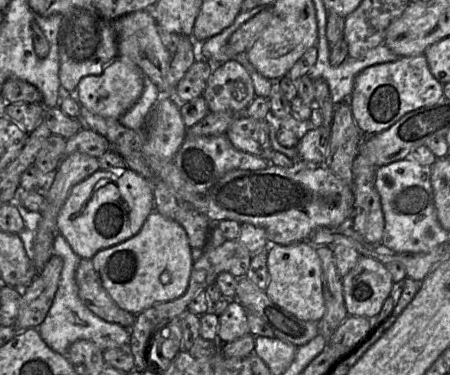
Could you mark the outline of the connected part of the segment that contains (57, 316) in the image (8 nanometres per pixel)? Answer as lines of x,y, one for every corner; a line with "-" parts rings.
58,232
53,243
53,254
63,260
58,288
52,305
38,329
43,341
55,352
66,356
70,345
77,340
90,340
102,351
130,343
130,332
116,323
104,321
81,301
75,280
81,258
74,253
64,236

